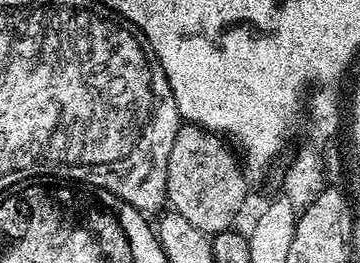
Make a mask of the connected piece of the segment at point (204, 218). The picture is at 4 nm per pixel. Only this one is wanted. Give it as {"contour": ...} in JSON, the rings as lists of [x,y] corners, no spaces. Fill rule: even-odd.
{"contour":[[[184,123],[180,126],[177,138],[173,138],[173,150],[169,150],[167,171],[167,204],[175,207],[172,208],[174,215],[193,222],[193,226],[197,226],[197,230],[202,232],[223,232],[235,224],[235,215],[242,210],[243,203],[247,200],[247,188],[249,189],[249,181],[241,167],[240,157],[224,137],[208,132],[206,128],[200,128],[197,124]]]}

